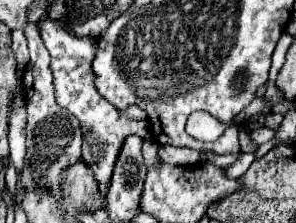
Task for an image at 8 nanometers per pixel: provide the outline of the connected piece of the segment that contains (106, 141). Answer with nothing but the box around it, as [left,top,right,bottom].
[40,20,152,194]

